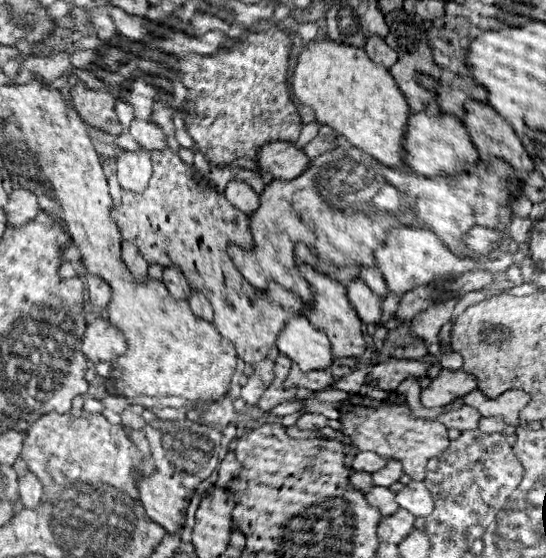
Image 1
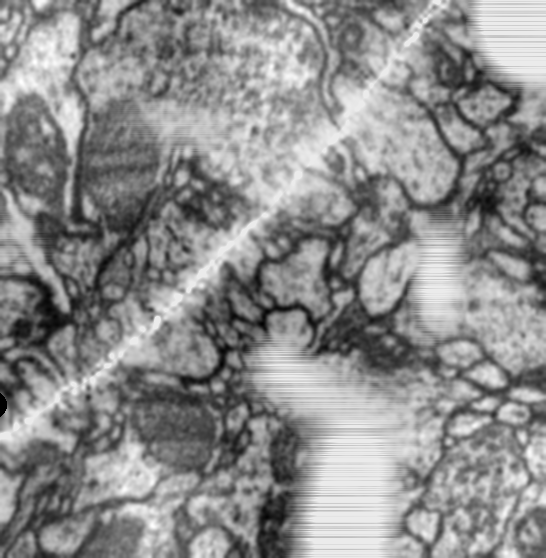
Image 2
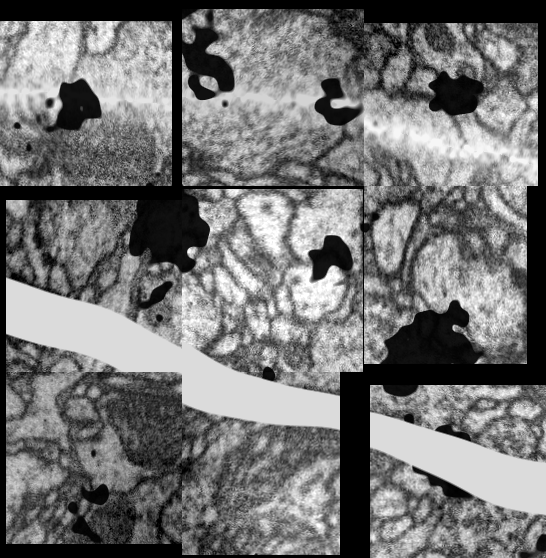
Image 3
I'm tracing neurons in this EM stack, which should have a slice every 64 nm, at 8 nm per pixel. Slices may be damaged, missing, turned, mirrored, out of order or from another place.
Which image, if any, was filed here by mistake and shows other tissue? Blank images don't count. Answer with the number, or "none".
none

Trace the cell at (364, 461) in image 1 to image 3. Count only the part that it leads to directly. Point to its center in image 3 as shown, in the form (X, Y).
(387, 504)

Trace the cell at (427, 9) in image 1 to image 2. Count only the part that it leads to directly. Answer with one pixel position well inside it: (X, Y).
(469, 38)

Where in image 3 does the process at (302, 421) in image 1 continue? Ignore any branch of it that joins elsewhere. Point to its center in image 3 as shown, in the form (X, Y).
(293, 343)

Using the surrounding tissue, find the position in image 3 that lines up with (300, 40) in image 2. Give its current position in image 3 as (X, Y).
(321, 36)

